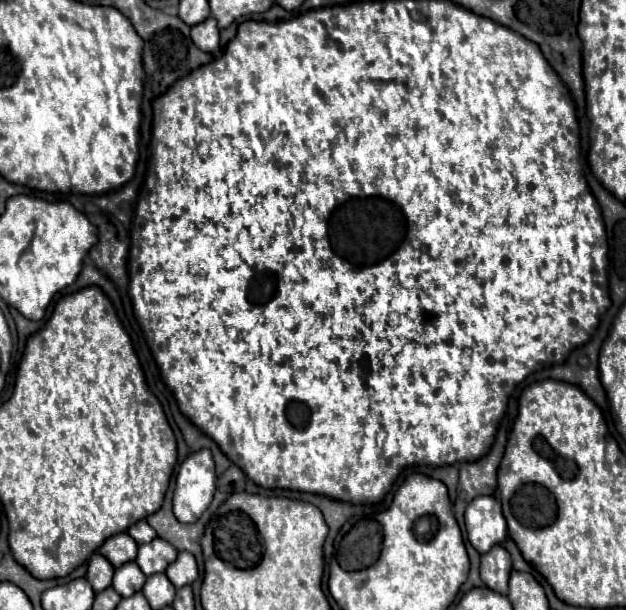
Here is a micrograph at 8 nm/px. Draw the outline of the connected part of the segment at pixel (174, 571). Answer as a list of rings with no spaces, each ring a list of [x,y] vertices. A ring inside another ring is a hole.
[[[179,551],[177,559],[173,561],[173,565],[169,565],[165,573],[175,587],[181,587],[181,585],[191,585],[197,579],[199,569],[195,557],[189,551]]]

